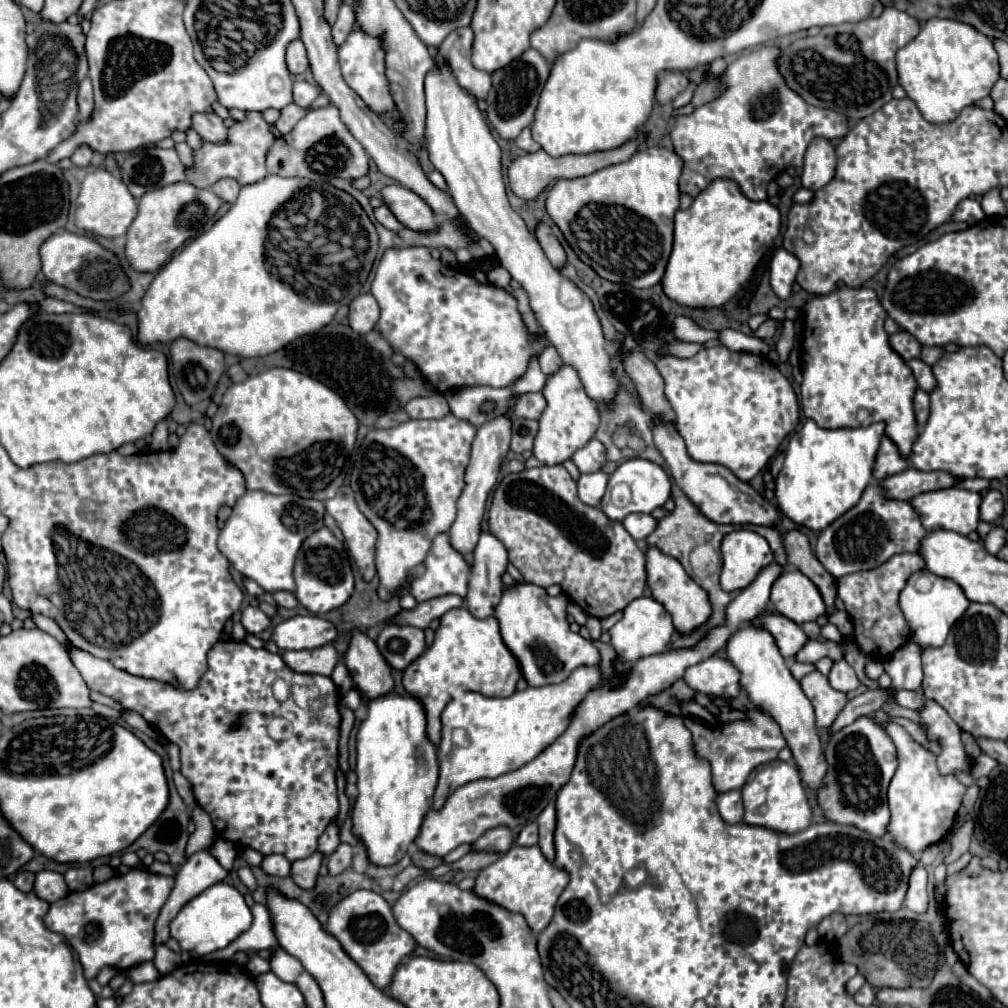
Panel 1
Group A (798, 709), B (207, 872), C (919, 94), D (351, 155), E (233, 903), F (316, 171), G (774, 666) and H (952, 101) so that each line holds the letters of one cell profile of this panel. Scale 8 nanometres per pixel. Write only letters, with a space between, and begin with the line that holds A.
A G
B
C H
D F
E

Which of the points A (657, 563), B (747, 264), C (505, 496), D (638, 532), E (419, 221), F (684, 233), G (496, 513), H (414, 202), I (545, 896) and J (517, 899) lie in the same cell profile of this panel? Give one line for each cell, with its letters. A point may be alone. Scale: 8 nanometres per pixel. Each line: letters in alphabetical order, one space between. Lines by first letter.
A
B F
C G
D
E H
I J

